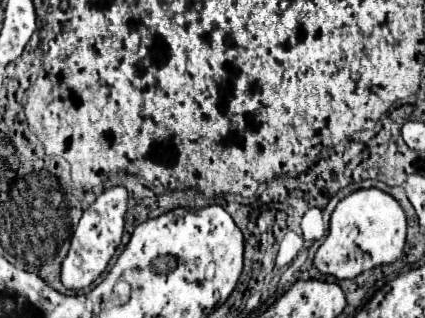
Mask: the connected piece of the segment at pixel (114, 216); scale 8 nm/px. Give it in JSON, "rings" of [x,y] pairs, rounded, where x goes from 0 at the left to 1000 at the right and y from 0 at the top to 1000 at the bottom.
{"rings":[[[264,585],[249,591],[226,635],[193,673],[179,730],[169,736],[165,792],[146,824],[146,887],[160,906],[188,912],[212,899],[254,836],[259,811],[273,792],[273,774],[287,755],[292,736],[292,673],[301,648],[301,597],[292,585]]]}

